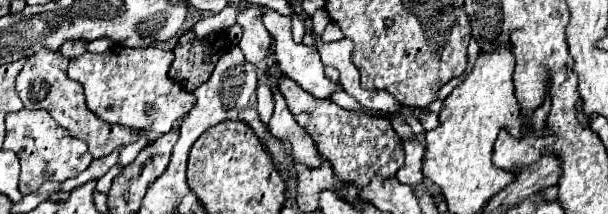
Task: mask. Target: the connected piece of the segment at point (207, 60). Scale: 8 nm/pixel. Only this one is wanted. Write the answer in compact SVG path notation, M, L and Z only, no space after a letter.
M185 32L175 46L175 60L171 64L169 76L179 78L187 90L195 90L207 80L207 72L213 72L219 56L227 50L227 34L215 32L211 38L197 40L193 32Z

